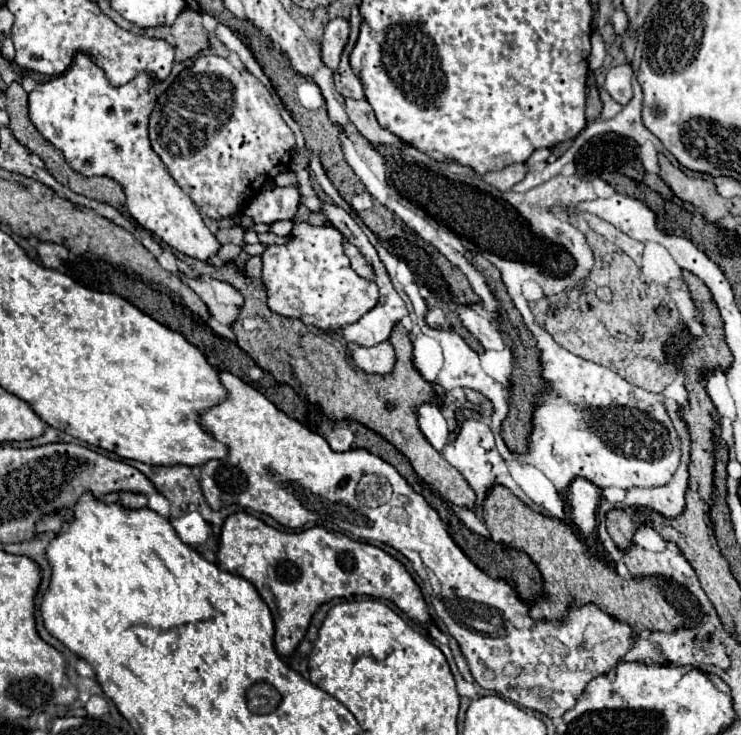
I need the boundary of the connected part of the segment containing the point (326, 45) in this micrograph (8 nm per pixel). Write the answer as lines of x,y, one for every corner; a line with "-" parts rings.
335,18
325,26
323,32
323,62
331,68
337,70
343,48
349,40
349,22
345,18

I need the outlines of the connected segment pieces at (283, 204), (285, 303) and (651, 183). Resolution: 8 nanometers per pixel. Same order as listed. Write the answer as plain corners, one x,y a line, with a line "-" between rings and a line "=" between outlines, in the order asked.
293,186
287,188
271,188
271,190
263,190
247,208
245,214
251,216
255,220
255,224
273,224
277,220
293,220
295,212
299,208
299,190
=
293,222
295,234
291,232
287,244
267,246
261,254
263,260
263,286
267,292
267,306
287,318
299,318
307,326
315,326
325,332
341,330
353,322
357,322
363,314
367,314
379,300
379,290
375,282
369,282
351,268
347,254
343,252
343,234
333,226
311,226
307,222
=
645,174
645,178
643,178
643,184
647,184
649,188
653,188
655,192
659,192
663,198
667,198
667,200
675,200
675,194
673,194
673,190
657,176
657,174

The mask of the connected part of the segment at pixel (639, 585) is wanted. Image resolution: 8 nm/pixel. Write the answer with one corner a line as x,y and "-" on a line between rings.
491,486
483,502
483,518
495,542
523,550
535,562
543,576
543,596
533,602
529,616
535,620
561,620
571,604
583,606
595,602
605,612
619,620
629,622
635,632
643,630
675,630
681,626
693,628
701,622
701,608
691,592
667,578
621,578
613,568
599,562
573,534
571,526
563,520
533,512
505,486

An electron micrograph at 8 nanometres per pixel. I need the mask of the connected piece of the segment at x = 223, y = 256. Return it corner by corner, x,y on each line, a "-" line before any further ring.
233,244
223,245
219,252
214,257
207,260
207,262
217,267
222,267
225,264
238,263
237,258
241,250
240,247

